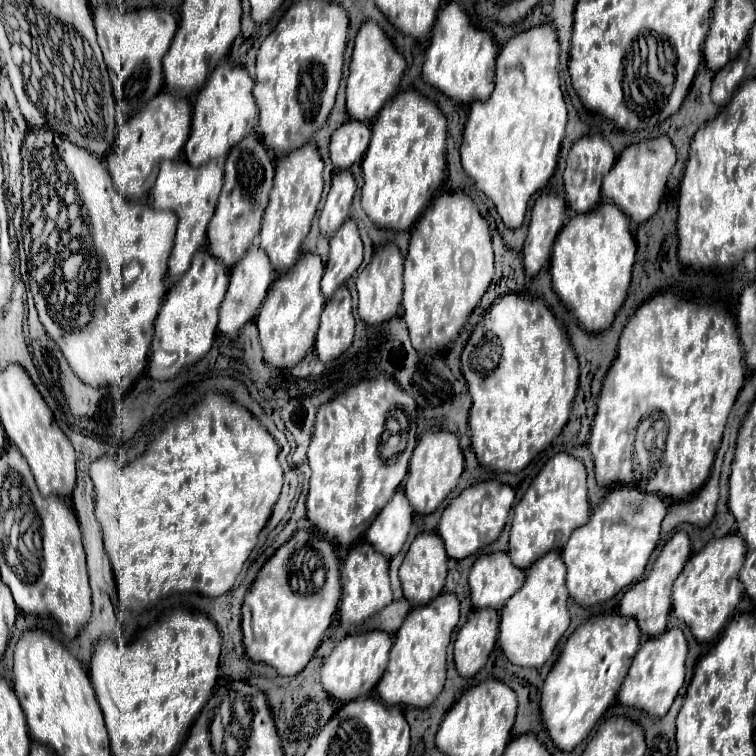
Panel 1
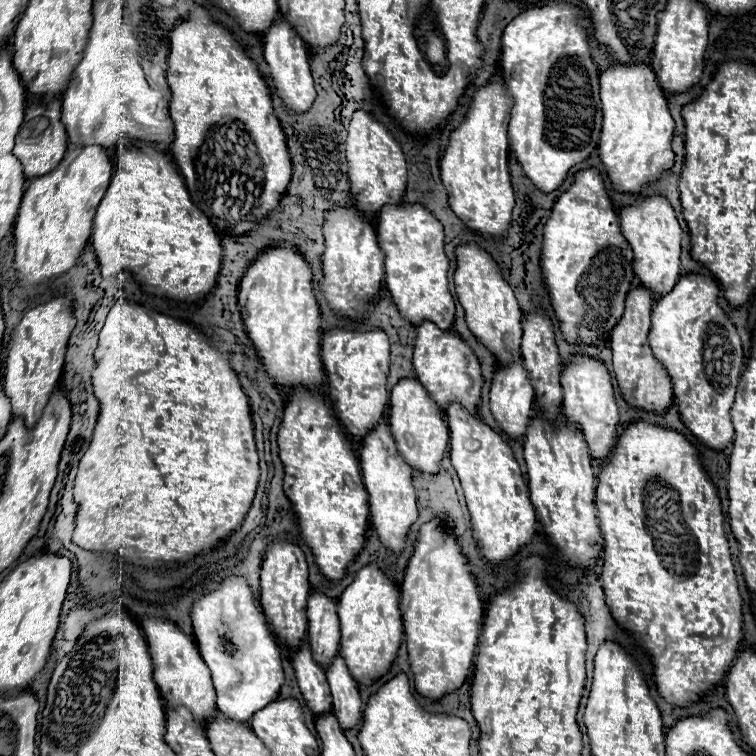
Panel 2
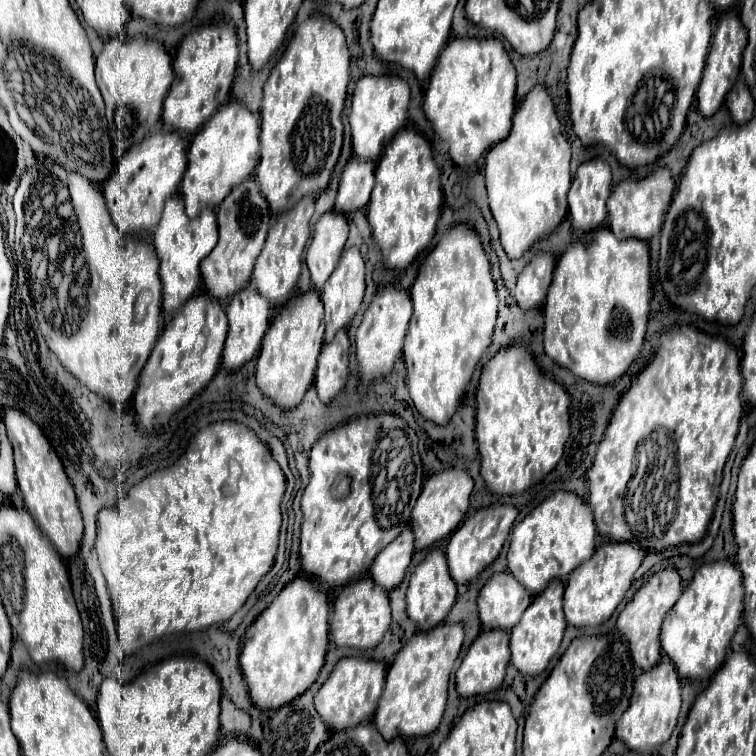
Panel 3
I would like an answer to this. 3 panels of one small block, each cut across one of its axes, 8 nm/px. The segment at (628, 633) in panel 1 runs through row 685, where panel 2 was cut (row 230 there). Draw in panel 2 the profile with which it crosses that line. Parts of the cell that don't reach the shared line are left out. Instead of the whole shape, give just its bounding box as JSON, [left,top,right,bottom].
[540,168,634,344]

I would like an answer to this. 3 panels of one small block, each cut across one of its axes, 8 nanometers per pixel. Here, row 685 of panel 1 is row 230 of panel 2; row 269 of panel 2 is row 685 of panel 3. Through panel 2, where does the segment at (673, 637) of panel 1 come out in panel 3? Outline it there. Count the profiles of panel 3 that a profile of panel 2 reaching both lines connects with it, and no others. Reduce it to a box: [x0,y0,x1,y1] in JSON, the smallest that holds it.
[616,660,680,752]

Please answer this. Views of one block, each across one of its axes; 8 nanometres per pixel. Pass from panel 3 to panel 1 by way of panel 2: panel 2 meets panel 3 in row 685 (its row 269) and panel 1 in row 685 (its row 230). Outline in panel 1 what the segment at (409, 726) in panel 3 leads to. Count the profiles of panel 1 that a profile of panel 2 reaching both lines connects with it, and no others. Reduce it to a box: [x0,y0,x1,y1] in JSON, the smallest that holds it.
[376,594,460,708]

